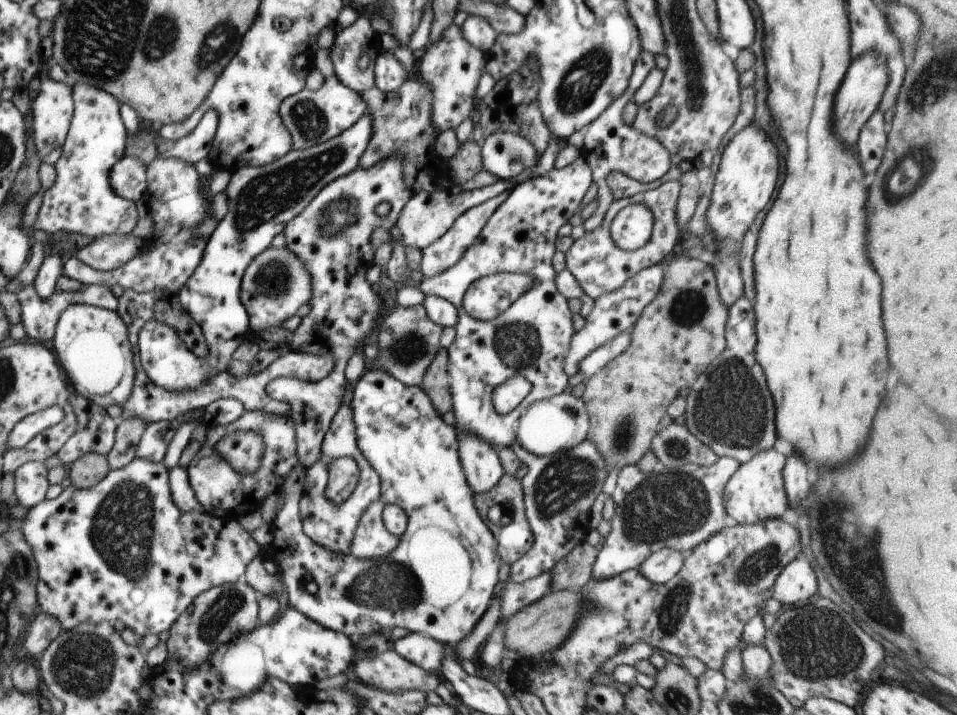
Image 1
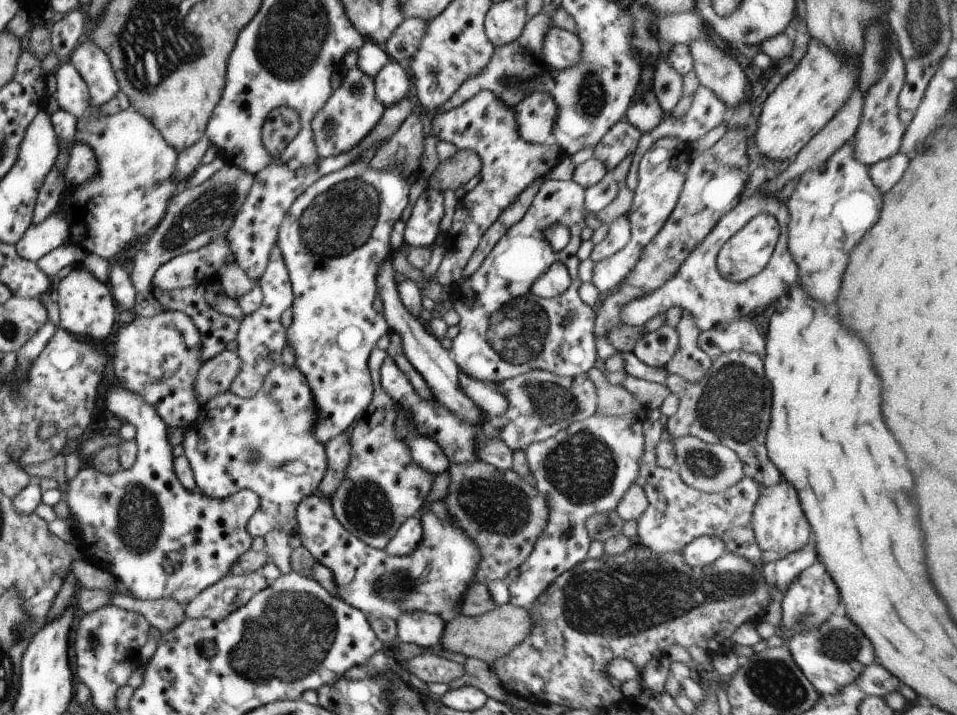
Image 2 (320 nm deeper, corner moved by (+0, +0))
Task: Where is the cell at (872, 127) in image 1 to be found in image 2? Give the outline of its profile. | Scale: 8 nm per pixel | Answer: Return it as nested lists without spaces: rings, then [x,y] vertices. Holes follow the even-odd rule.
[[[897,152],[867,167],[869,178],[875,188],[884,195],[903,176],[909,161],[907,156]]]

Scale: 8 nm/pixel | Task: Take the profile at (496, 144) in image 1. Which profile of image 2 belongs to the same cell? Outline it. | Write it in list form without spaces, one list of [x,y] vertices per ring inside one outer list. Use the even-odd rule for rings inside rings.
[[[547,91],[531,93],[513,108],[520,139],[533,144],[552,140],[552,128],[558,116],[558,106]]]

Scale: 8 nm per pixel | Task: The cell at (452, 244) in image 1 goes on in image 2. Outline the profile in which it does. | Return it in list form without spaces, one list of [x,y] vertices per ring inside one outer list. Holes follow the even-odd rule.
[[[482,90],[458,107],[444,113],[437,112],[437,114],[431,118],[430,130],[439,141],[444,140],[445,142],[450,142],[455,145],[457,149],[475,151],[481,163],[480,171],[478,172],[479,181],[473,186],[471,191],[458,196],[452,224],[443,234],[442,242],[445,253],[434,273],[434,281],[438,282],[442,287],[449,287],[450,284],[460,280],[463,267],[467,264],[477,243],[480,242],[481,235],[495,222],[500,212],[505,210],[516,196],[522,193],[531,183],[543,181],[544,176],[551,168],[557,166],[559,161],[567,156],[562,148],[555,142],[548,141],[541,144],[533,144],[520,139],[515,114],[516,112],[513,106],[510,107],[506,105],[492,92],[489,92],[489,90]]]

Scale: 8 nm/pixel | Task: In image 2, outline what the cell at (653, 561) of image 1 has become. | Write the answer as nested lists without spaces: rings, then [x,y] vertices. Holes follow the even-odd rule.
[[[700,536],[689,541],[677,554],[684,558],[685,566],[693,569],[695,567],[709,566],[721,555],[730,551],[727,543],[718,536]]]

